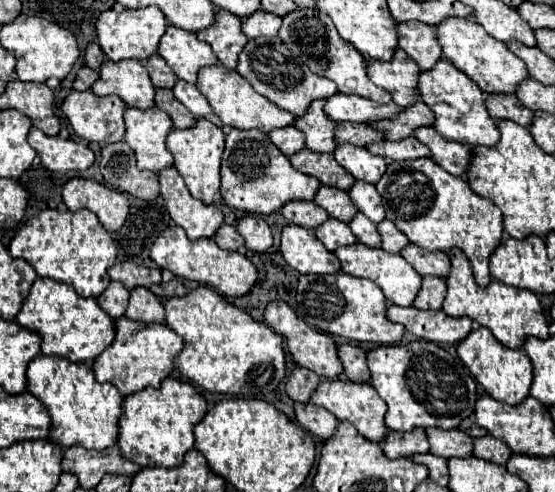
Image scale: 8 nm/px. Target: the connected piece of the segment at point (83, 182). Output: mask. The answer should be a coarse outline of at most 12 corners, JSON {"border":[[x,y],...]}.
{"border":[[69,179],[63,203],[93,211],[107,231],[129,215],[125,193],[89,179]]}

